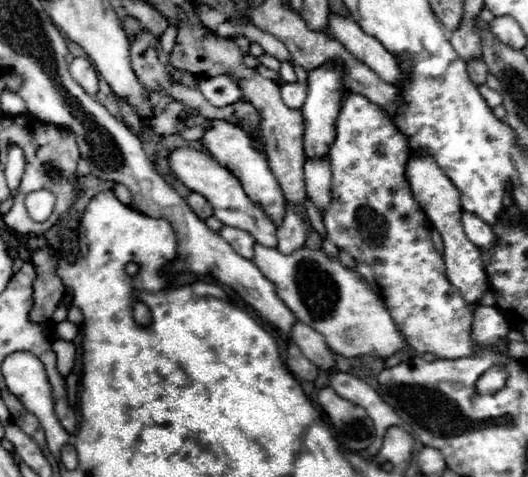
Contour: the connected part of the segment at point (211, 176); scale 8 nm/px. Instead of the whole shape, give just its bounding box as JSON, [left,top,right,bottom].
[169,148,277,248]

